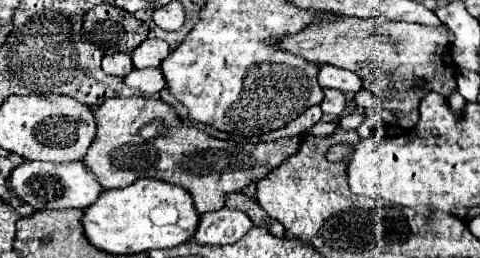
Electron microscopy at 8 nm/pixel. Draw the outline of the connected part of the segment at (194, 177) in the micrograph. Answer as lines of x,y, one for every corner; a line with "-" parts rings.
145,97
107,99
95,113
95,141
83,155
83,165
91,169
103,189
127,187
135,179
161,179
183,187
191,193
195,211
217,211
225,205
225,195
241,191
255,179
261,179
271,169
299,149
301,137
285,137
273,143
235,145
231,141
215,139
195,127
183,125
173,107

